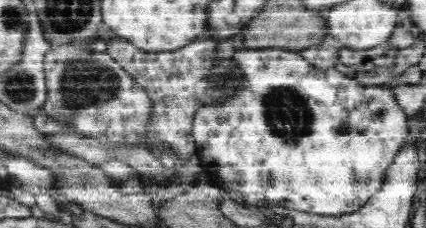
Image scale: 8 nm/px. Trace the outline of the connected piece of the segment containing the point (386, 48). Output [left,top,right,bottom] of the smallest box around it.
[338,40,400,72]

